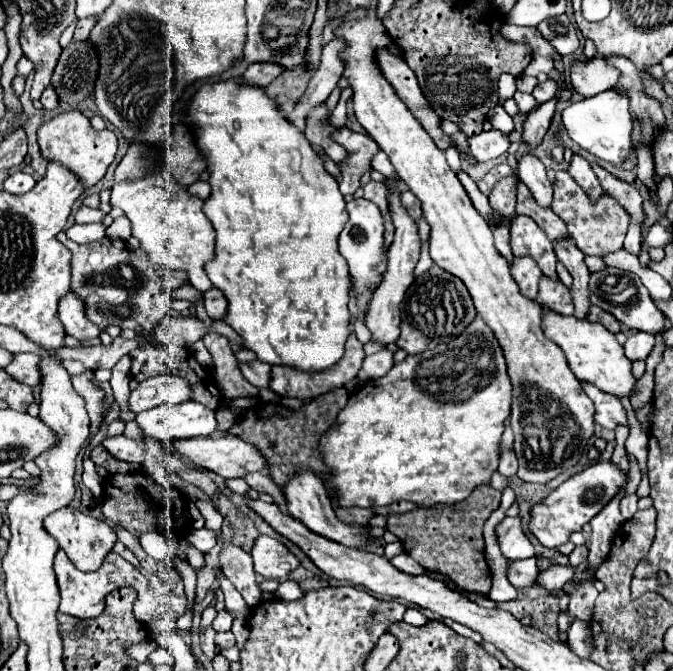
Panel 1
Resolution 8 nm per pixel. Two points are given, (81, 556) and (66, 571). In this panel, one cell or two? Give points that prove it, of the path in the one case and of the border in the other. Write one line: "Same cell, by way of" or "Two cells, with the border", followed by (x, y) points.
Two cells, with the border (60, 548), (65, 551), (67, 557), (69, 557), (77, 569), (86, 572), (97, 570), (101, 566), (103, 559), (112, 552)

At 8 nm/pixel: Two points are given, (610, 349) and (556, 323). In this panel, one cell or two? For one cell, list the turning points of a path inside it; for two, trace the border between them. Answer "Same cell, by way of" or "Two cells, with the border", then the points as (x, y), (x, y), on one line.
Same cell, by way of (584, 338)

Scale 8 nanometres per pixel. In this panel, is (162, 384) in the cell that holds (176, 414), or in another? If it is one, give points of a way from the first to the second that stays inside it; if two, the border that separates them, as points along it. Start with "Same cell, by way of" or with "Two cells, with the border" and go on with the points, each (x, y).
Two cells, with the border (137, 414), (148, 411), (149, 409), (153, 409), (153, 407), (158, 407), (164, 404), (179, 404), (184, 403), (185, 401), (192, 400)

